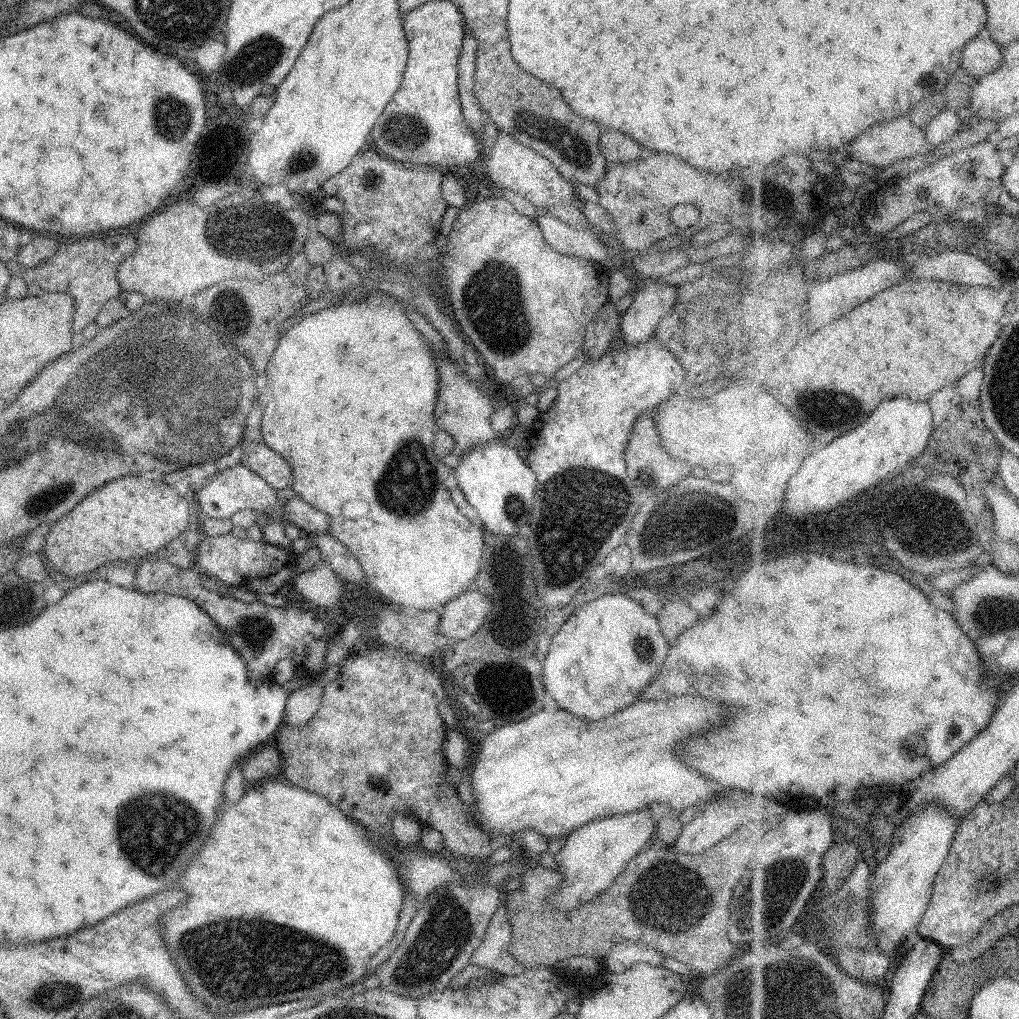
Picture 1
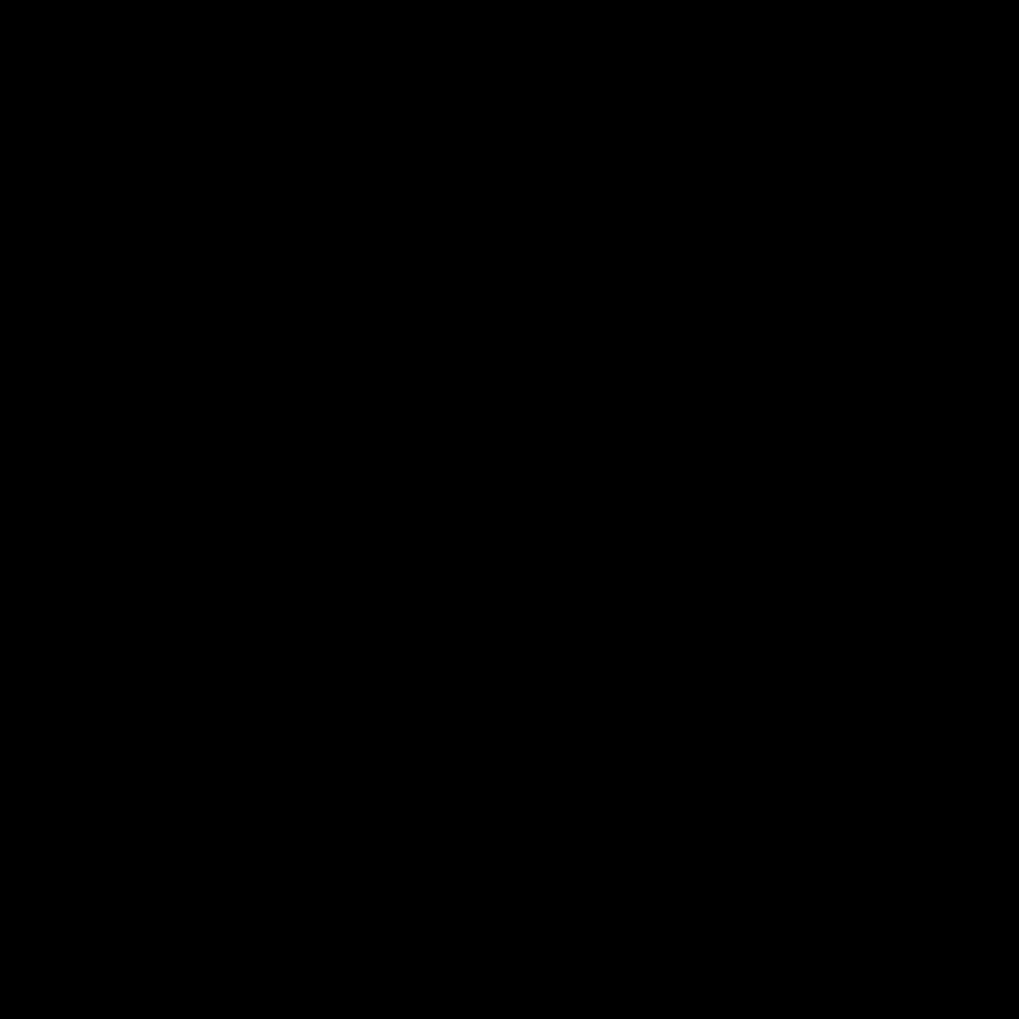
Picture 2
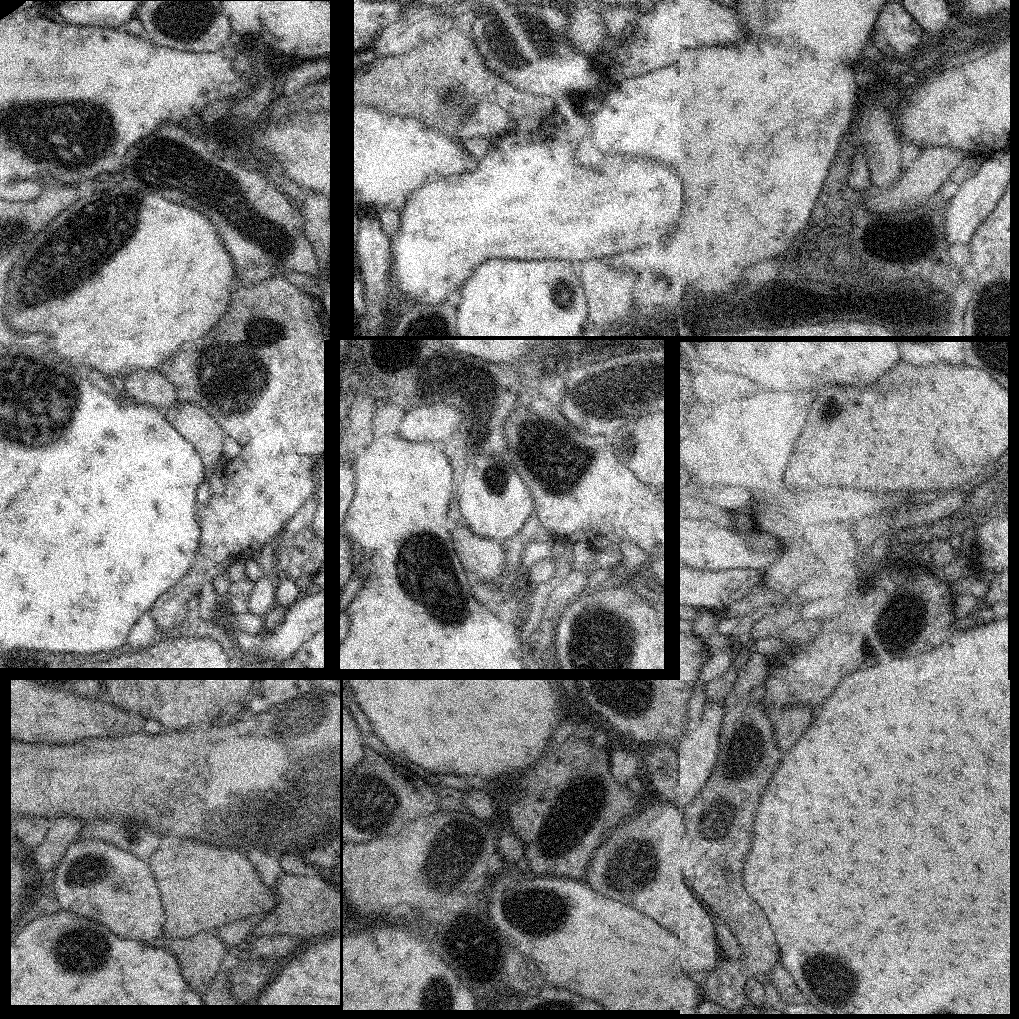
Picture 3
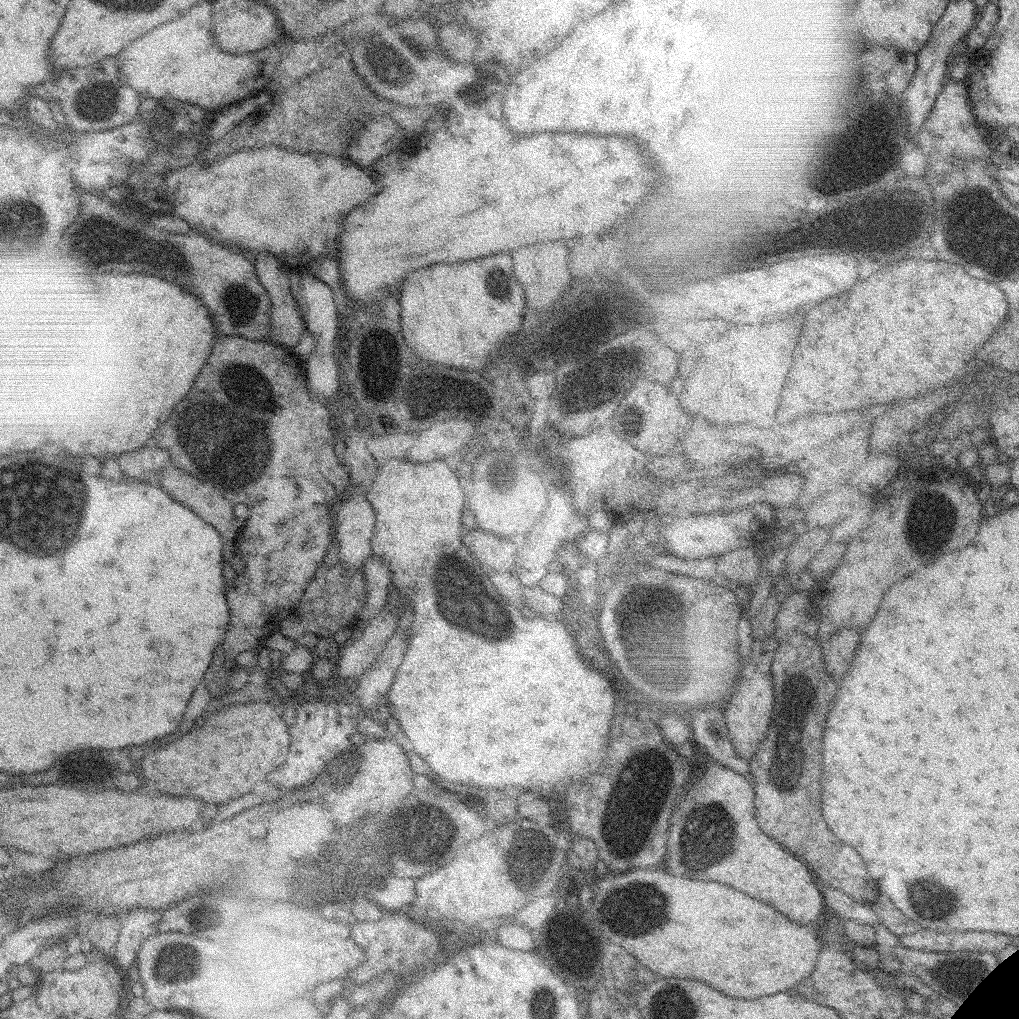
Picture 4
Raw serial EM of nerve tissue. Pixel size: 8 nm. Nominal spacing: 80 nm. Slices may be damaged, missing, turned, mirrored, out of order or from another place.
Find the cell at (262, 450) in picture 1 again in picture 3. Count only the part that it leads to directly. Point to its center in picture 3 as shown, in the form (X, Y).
(314, 654)

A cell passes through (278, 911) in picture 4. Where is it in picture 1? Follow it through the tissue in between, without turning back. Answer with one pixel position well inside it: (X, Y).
(11, 340)

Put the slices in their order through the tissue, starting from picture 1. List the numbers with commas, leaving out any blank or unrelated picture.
1, 3, 4

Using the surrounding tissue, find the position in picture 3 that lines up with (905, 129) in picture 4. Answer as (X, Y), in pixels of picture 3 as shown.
(967, 219)

